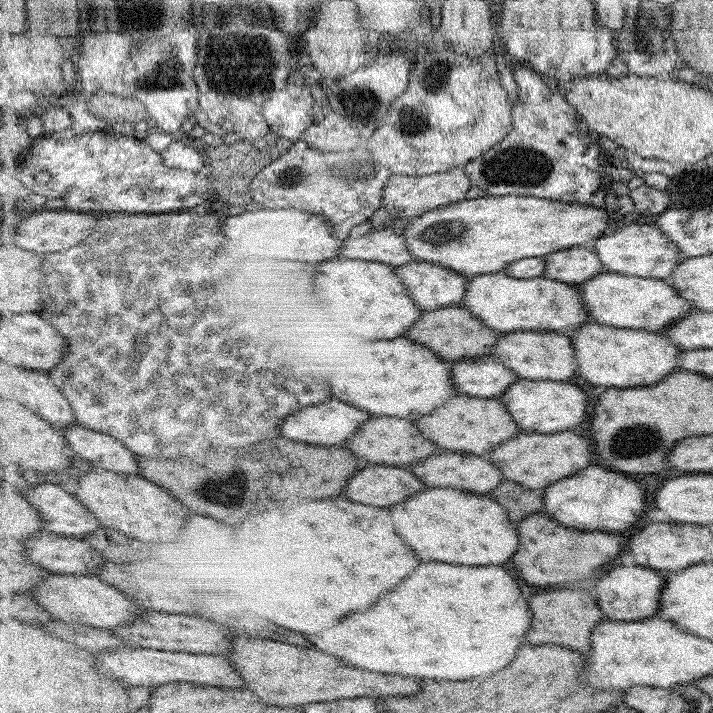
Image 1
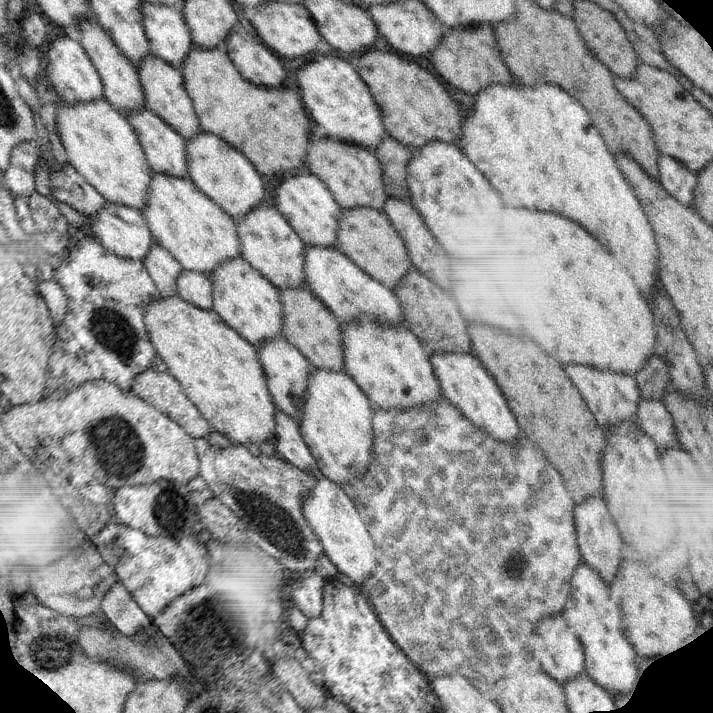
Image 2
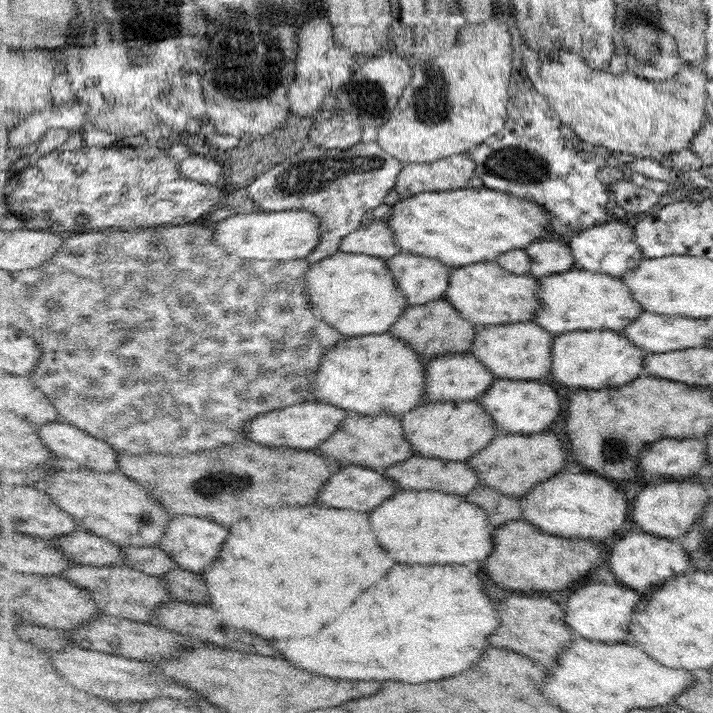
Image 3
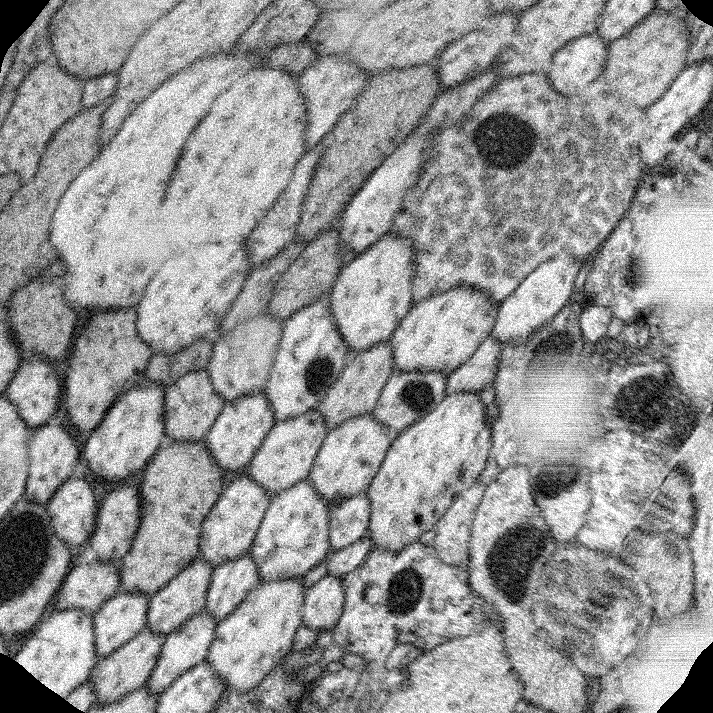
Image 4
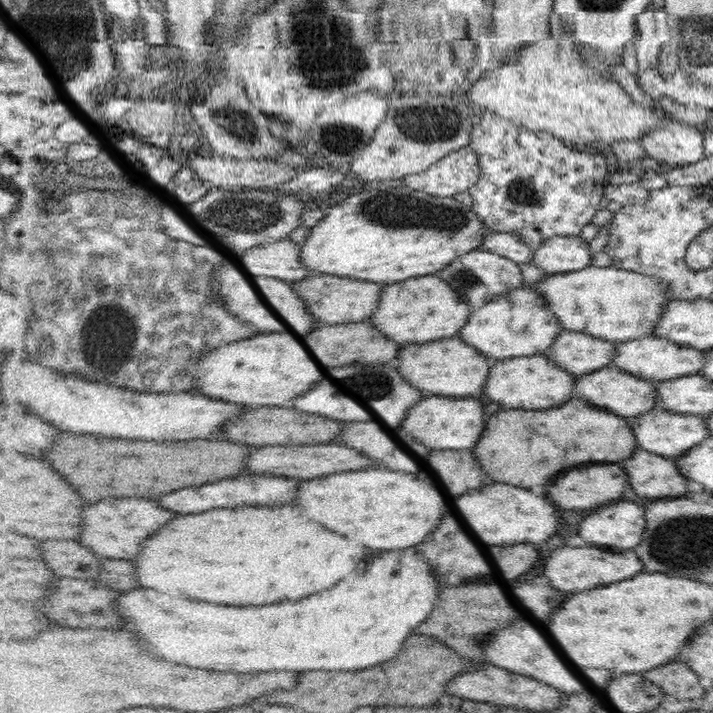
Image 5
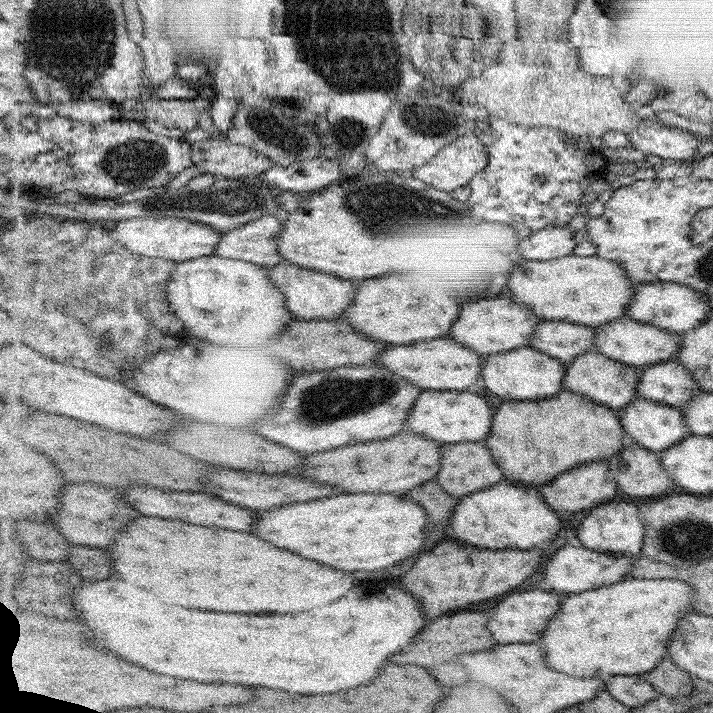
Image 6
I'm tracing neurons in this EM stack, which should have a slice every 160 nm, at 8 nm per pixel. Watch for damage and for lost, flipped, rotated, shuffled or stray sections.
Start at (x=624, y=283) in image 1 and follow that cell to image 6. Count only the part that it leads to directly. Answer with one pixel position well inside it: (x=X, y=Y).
(x=487, y=327)

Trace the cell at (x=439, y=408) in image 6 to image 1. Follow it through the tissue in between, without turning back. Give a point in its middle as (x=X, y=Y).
(x=542, y=406)

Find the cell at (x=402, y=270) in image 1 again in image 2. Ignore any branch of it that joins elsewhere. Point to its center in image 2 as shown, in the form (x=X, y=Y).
(x=285, y=367)

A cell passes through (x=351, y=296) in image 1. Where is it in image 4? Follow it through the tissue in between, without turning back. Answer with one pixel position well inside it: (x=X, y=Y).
(x=439, y=334)

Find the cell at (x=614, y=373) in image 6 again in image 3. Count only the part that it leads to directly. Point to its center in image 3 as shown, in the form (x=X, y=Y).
(x=708, y=368)

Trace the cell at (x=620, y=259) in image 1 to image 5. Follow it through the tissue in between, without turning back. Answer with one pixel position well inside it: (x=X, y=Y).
(x=563, y=255)

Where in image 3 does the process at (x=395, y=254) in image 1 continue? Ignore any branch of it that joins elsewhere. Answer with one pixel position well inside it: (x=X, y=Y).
(x=378, y=238)

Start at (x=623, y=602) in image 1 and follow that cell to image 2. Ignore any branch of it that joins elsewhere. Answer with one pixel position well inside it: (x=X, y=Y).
(x=409, y=24)

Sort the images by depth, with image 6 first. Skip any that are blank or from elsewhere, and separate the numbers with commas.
6, 5, 4, 2, 3, 1

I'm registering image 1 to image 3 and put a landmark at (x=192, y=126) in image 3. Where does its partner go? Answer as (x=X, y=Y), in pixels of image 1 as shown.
(x=183, y=121)

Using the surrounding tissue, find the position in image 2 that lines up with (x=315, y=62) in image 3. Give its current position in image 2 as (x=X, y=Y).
(x=166, y=578)

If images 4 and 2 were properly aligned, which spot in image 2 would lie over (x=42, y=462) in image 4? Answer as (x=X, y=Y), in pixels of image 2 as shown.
(x=356, y=25)

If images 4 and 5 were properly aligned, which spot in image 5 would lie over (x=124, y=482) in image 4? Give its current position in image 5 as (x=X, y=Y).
(x=570, y=494)

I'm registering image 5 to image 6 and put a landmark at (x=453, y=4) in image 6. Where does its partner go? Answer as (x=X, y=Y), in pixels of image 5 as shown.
(x=446, y=10)

